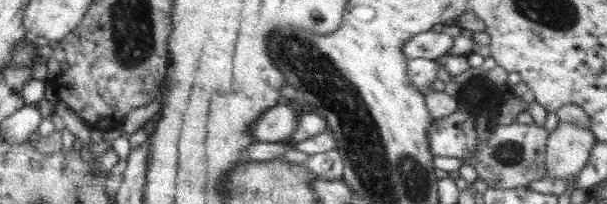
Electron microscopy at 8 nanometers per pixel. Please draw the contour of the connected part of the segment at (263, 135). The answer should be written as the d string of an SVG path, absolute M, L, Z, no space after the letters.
M277 104L265 110L248 131L256 142L288 141L296 127L297 114L290 106Z

